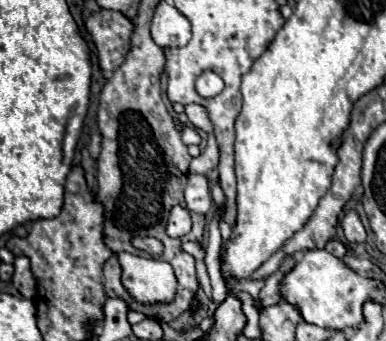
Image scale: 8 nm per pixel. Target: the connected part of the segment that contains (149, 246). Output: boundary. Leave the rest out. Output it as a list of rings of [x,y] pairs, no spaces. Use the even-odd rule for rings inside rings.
[[[136,237],[134,247],[142,249],[150,255],[162,255],[162,251],[164,251],[164,245],[156,237]]]

